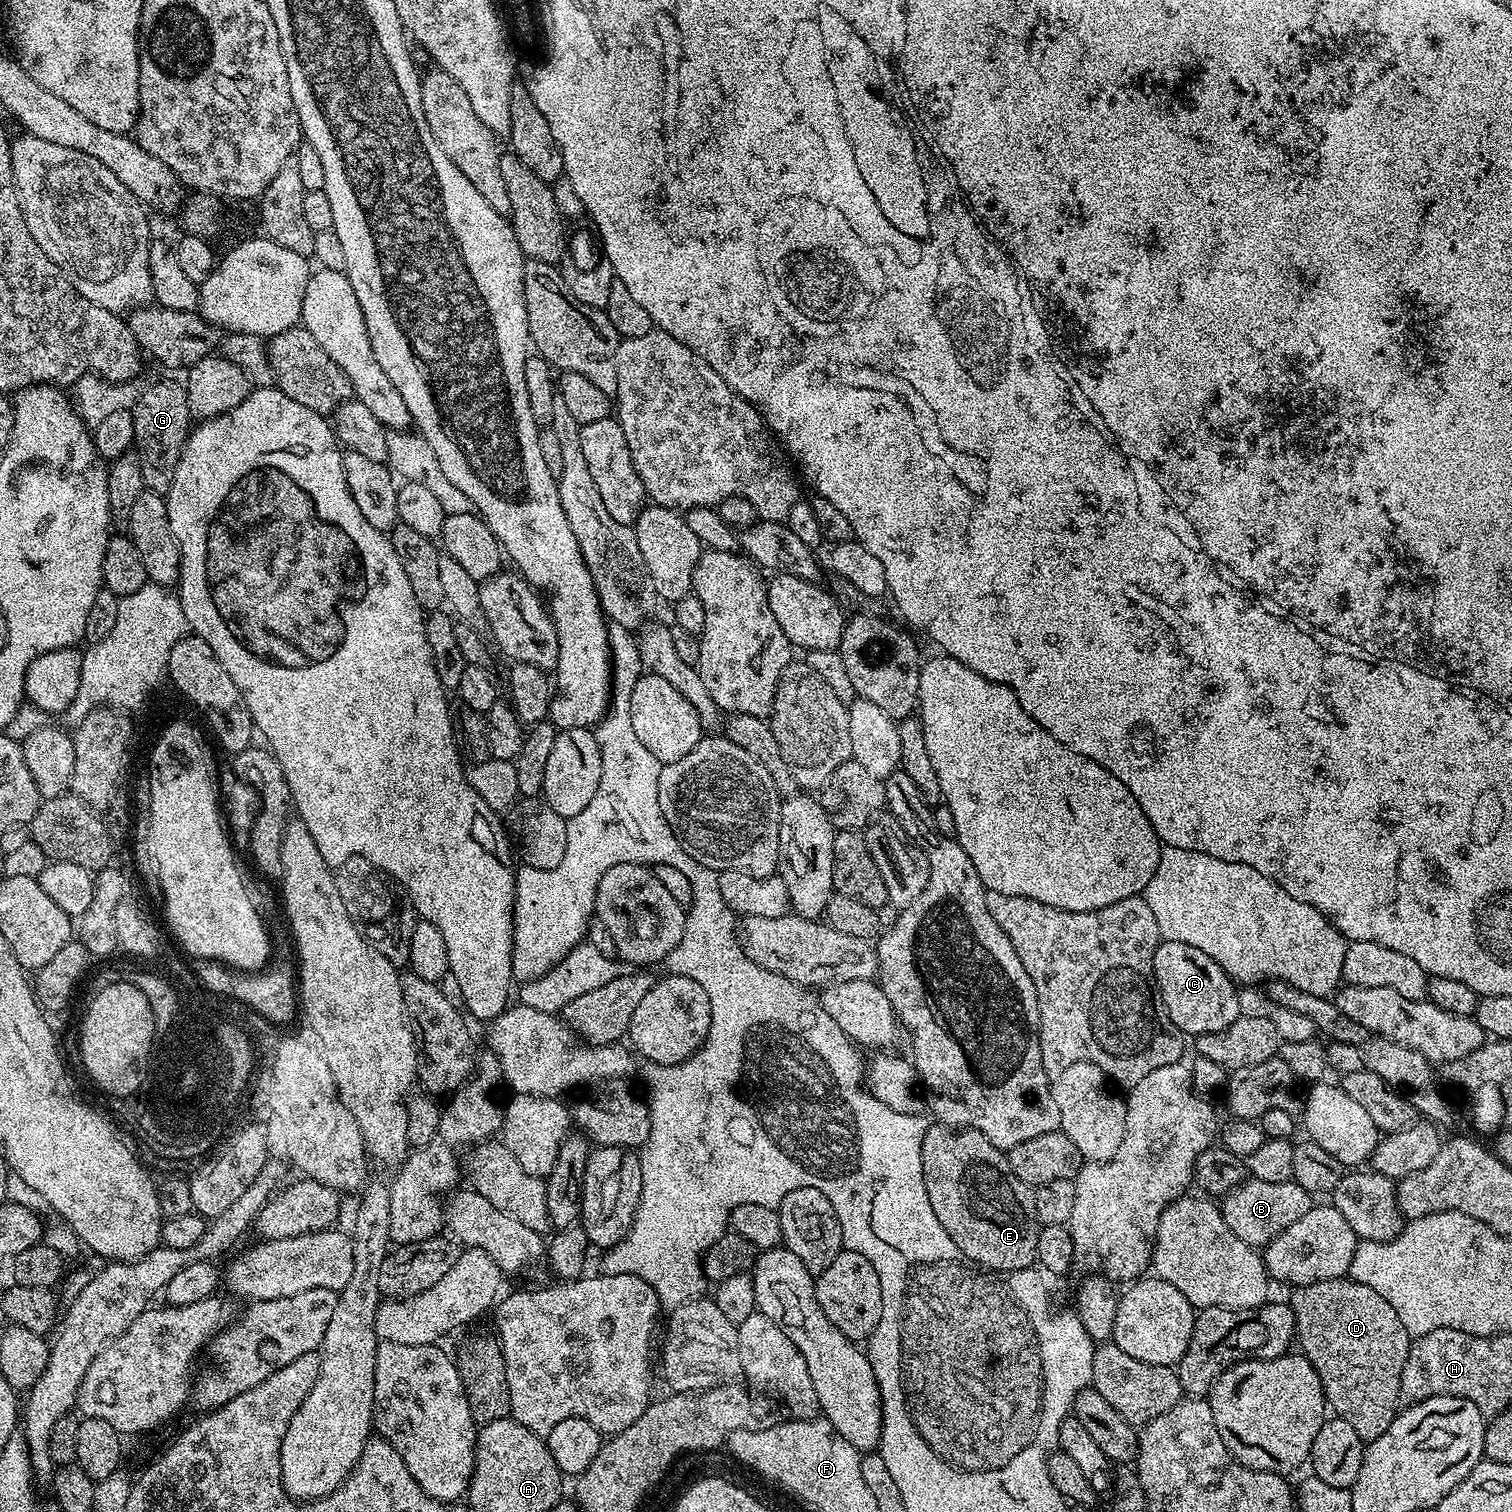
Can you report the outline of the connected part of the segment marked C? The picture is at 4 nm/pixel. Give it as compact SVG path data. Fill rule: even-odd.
M1161 940L1160 945L1154 950L1152 959L1154 966L1154 978L1158 990L1162 994L1162 1002L1166 1006L1166 1014L1170 1014L1170 1022L1178 1026L1178 1030L1195 1038L1202 1034L1214 1034L1214 1030L1226 1030L1230 1022L1234 1022L1242 1015L1240 1008L1240 996L1236 993L1237 981L1210 958L1210 954L1202 954L1202 950L1197 950L1195 946L1186 946L1186 942L1170 942Z

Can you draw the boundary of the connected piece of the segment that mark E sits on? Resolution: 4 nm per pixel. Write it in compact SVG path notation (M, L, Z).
M939 1122L933 1123L933 1125L933 1128L932 1125L925 1127L922 1146L920 1147L920 1153L922 1154L922 1178L926 1186L926 1198L930 1198L930 1210L934 1210L934 1218L938 1218L938 1222L942 1222L942 1230L946 1230L946 1234L950 1234L954 1246L958 1246L958 1250L962 1250L962 1254L966 1254L966 1258L970 1258L973 1264L978 1264L987 1271L1017 1272L1023 1268L1033 1267L1037 1263L1038 1234L1042 1225L1038 1214L1034 1210L1033 1189L1021 1182L1014 1174L1014 1170L1010 1170L1010 1162L1005 1149L994 1146L994 1142L990 1142L990 1138L986 1138L986 1134L982 1134L973 1128L954 1129Z

